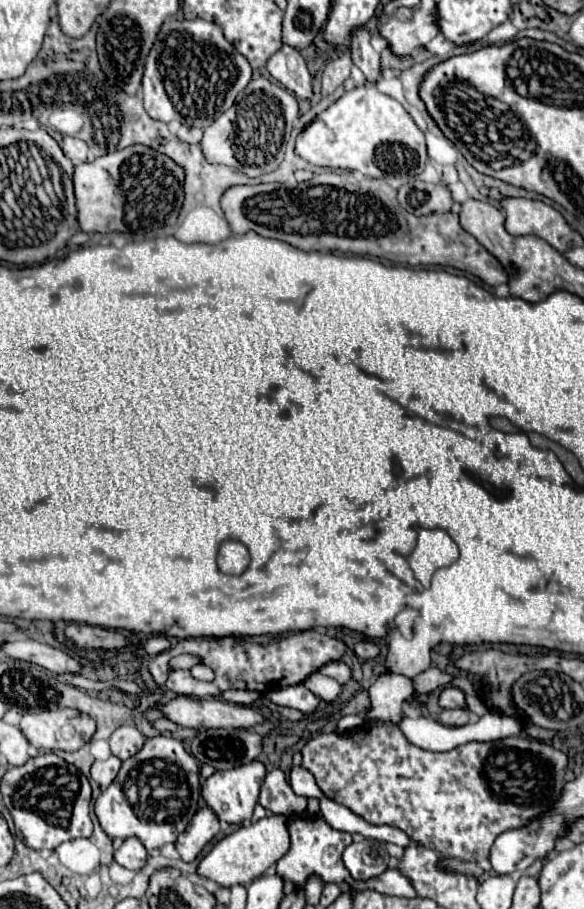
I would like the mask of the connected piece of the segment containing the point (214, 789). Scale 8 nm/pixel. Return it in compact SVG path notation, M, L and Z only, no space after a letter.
M251 761L243 767L235 767L235 769L227 769L227 771L215 771L203 783L201 795L219 819L223 819L227 823L241 825L245 819L251 819L251 815L253 815L253 809L259 801L259 787L261 787L265 775L267 775L265 765L259 761Z

